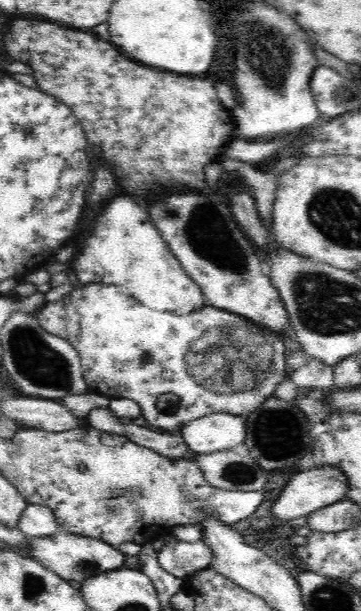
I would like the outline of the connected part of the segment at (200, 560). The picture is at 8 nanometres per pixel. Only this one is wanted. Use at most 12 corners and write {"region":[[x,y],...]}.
{"region":[[197,542],[164,543],[161,568],[183,580],[206,569],[211,547]]}

